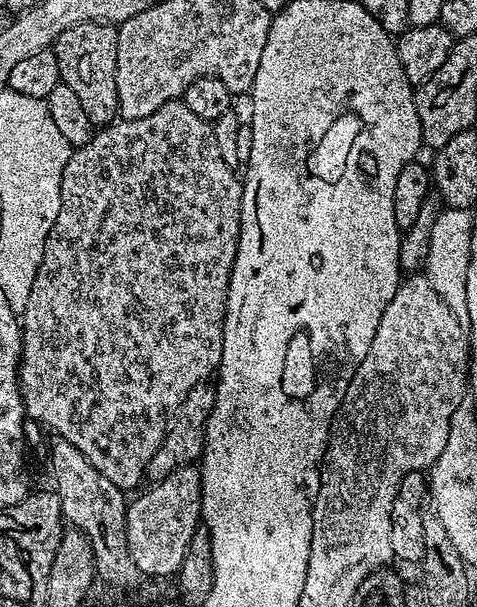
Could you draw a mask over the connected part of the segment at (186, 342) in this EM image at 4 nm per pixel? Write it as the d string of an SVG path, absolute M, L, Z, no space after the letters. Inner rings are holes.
M177 99L165 102L165 106L153 110L153 114L145 114L145 118L137 118L136 120L120 119L118 122L112 122L100 127L92 135L89 143L72 151L69 162L61 174L61 210L57 214L57 222L53 222L53 230L49 230L49 238L45 242L45 254L41 258L41 266L37 270L37 278L33 278L33 294L29 294L29 306L21 314L23 354L19 362L19 393L23 395L24 413L30 419L32 416L37 423L44 424L47 428L52 428L55 431L54 435L58 439L73 442L73 446L77 446L77 450L81 450L81 454L85 454L85 458L89 462L93 462L93 466L97 466L97 470L101 470L101 474L105 474L105 478L109 478L109 482L113 482L113 486L118 488L130 490L130 488L136 487L135 489L138 489L140 487L139 482L141 481L142 483L144 481L147 475L147 467L153 458L153 454L157 454L157 450L162 446L171 419L175 417L175 411L181 406L181 402L185 402L185 394L189 394L189 390L193 390L193 386L210 381L216 375L221 362L223 323L225 322L225 310L227 309L229 278L233 270L233 262L239 245L239 231L241 230L243 186L240 177L238 175L235 177L235 171L236 169L232 165L225 162L225 158L221 158L221 149L217 146L214 127L208 121L197 118L197 114L189 111L189 106L185 106L182 99Z

